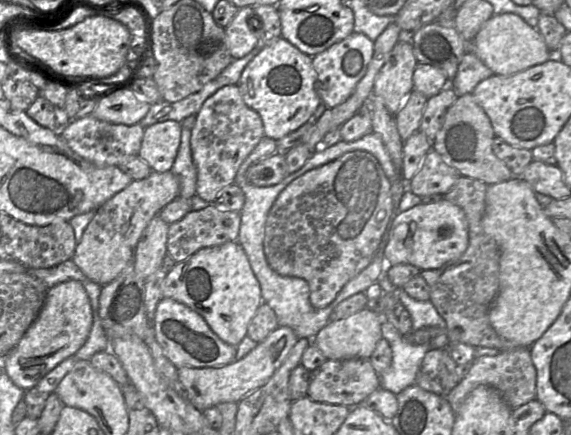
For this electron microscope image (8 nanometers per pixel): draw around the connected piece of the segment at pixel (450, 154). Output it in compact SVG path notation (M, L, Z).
M472 94L458 95L432 140L432 149L461 176L480 180L487 185L496 184L513 178L513 174L492 150L495 136L490 119Z

